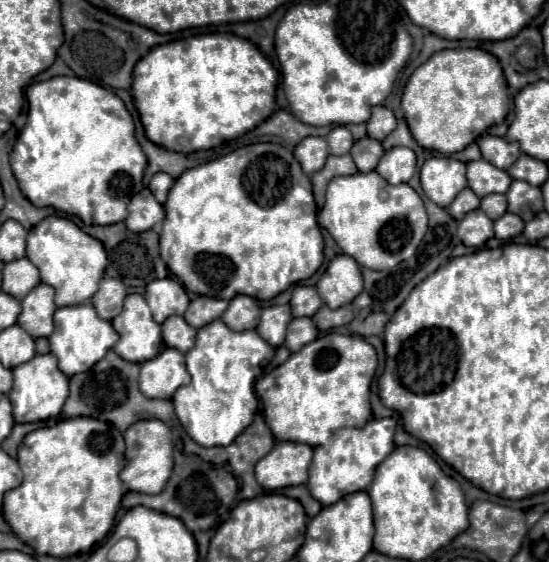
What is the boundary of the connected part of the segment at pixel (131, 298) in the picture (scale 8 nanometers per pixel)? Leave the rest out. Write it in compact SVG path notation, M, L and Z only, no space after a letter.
M128 295L124 309L118 317L112 319L114 329L120 333L114 351L132 363L144 363L154 359L164 343L160 335L160 325L152 319L150 307L142 295Z

